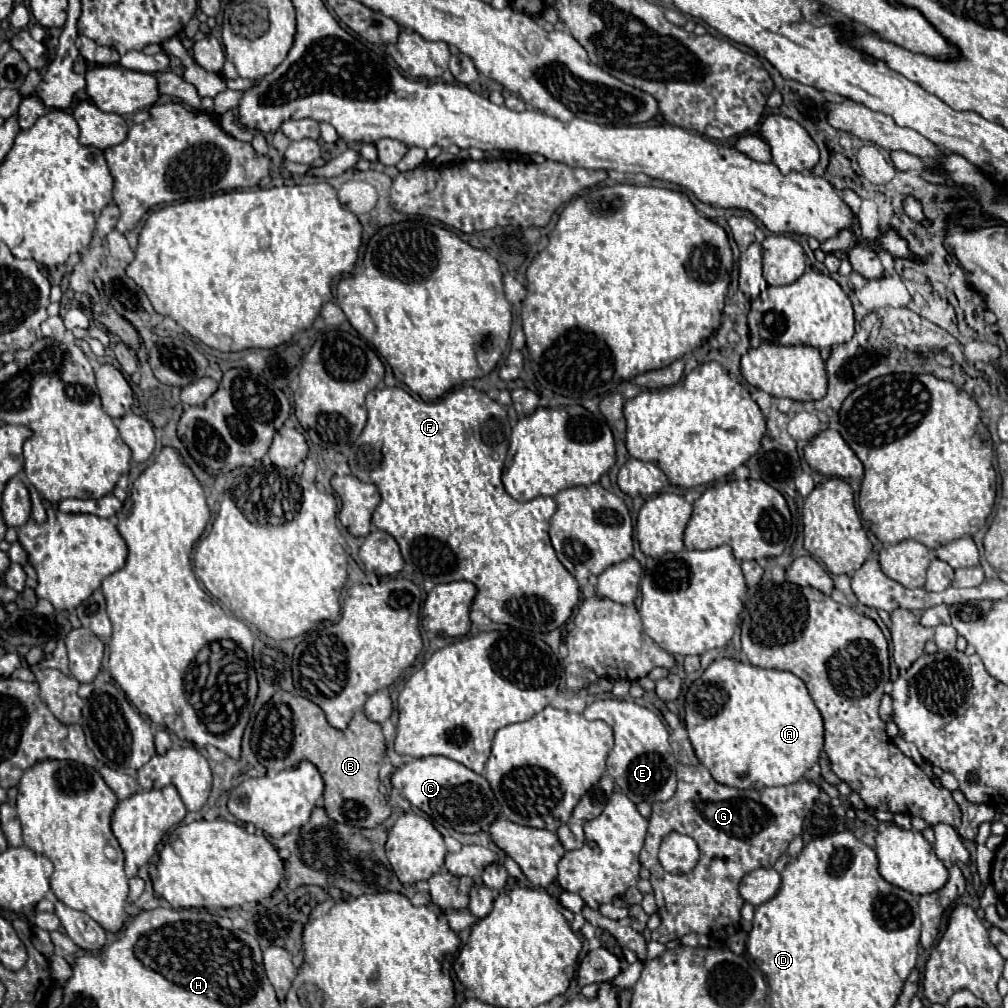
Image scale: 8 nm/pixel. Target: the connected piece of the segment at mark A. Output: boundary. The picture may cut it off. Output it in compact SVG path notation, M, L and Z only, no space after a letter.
M718 658L714 660L702 674L702 678L698 678L686 692L686 730L690 736L690 742L694 746L694 752L698 756L698 760L710 770L710 774L714 776L714 780L718 780L720 784L732 786L732 788L766 788L766 786L782 786L782 784L794 784L798 782L820 758L822 752L822 744L824 744L824 726L822 726L822 716L814 704L814 700L808 694L806 684L794 676L792 672L782 672L782 670L766 670L766 668L758 668L752 664L744 664L740 660L732 660L732 658Z

